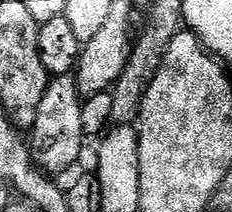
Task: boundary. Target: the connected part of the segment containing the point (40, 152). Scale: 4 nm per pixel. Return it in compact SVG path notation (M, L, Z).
M59 75L48 83L41 104L37 106L35 125L29 129L29 155L35 168L51 172L63 172L79 160L83 152L85 137L81 130L81 110L83 109L74 75Z

